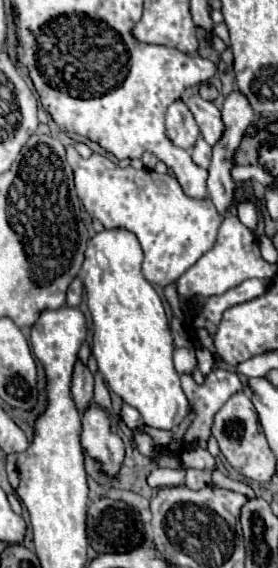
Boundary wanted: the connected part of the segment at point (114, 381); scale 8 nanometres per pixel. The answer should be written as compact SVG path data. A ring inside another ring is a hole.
M124 227L104 229L88 241L82 269L86 271L84 287L94 319L92 355L108 387L122 401L136 407L146 425L174 429L186 417L188 401L178 373L170 371L174 341L164 305L140 271L142 259L142 247L136 235Z

